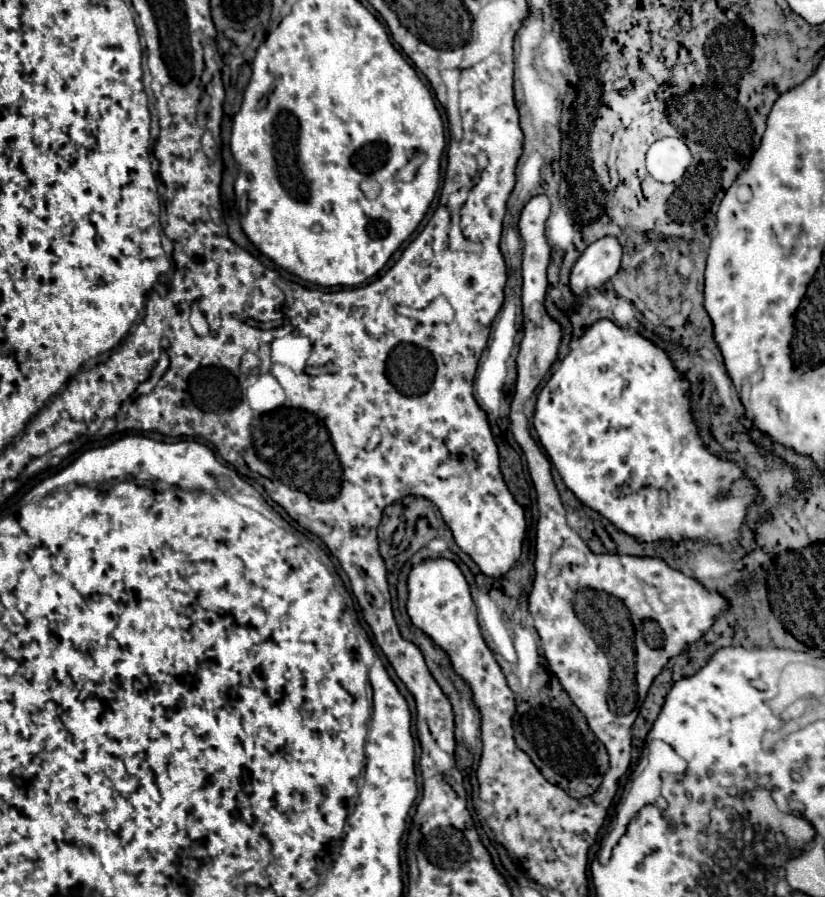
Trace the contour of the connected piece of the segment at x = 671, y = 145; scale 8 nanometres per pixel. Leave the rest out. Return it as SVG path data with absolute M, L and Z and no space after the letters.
M664 137L650 145L646 155L646 167L656 181L678 181L688 169L692 157L686 143L678 137Z

